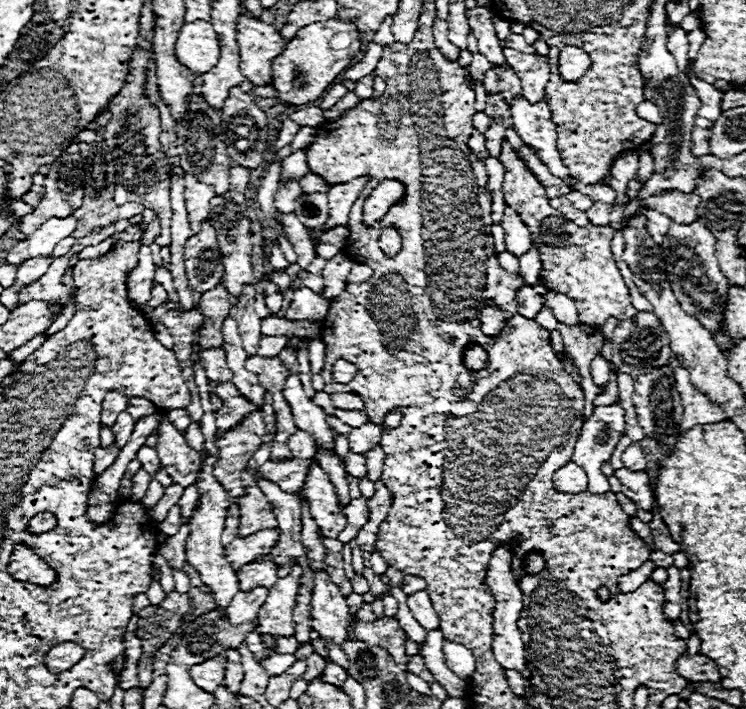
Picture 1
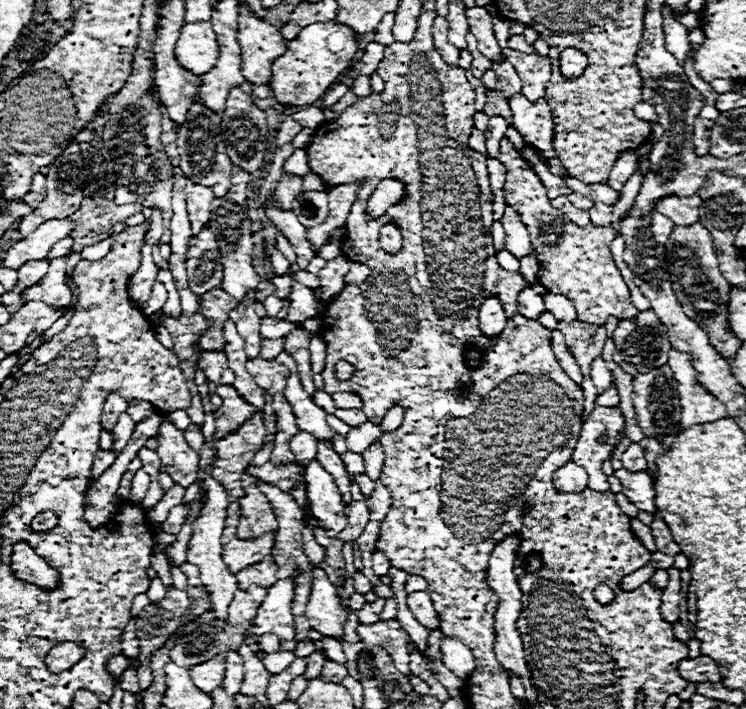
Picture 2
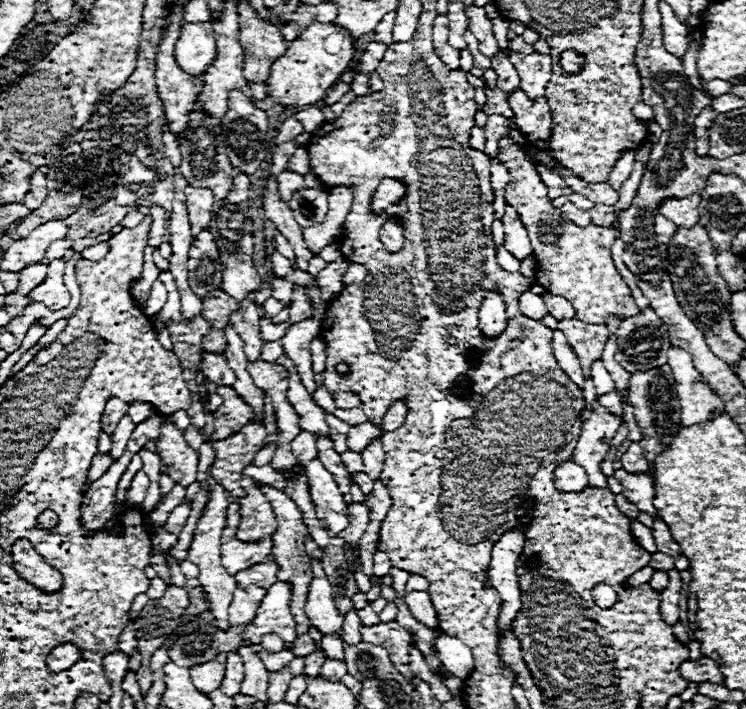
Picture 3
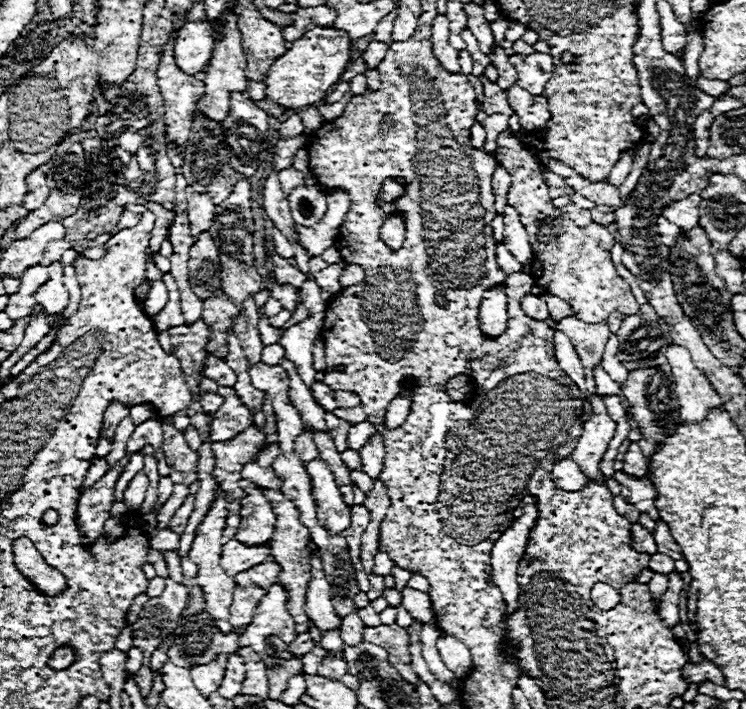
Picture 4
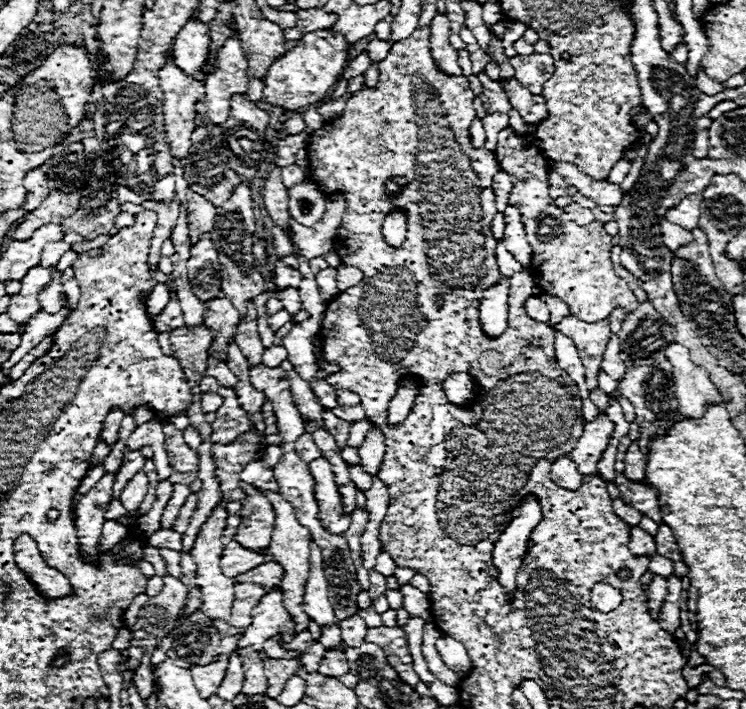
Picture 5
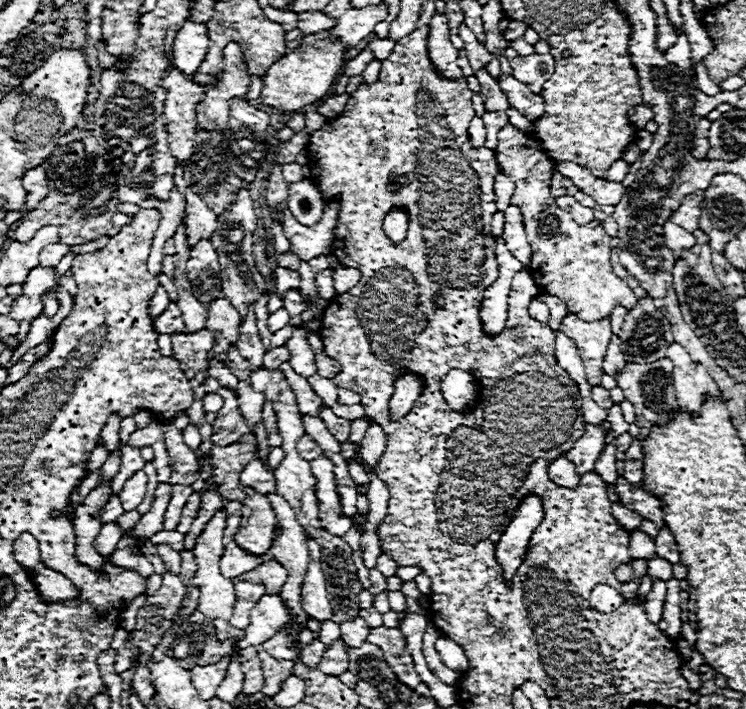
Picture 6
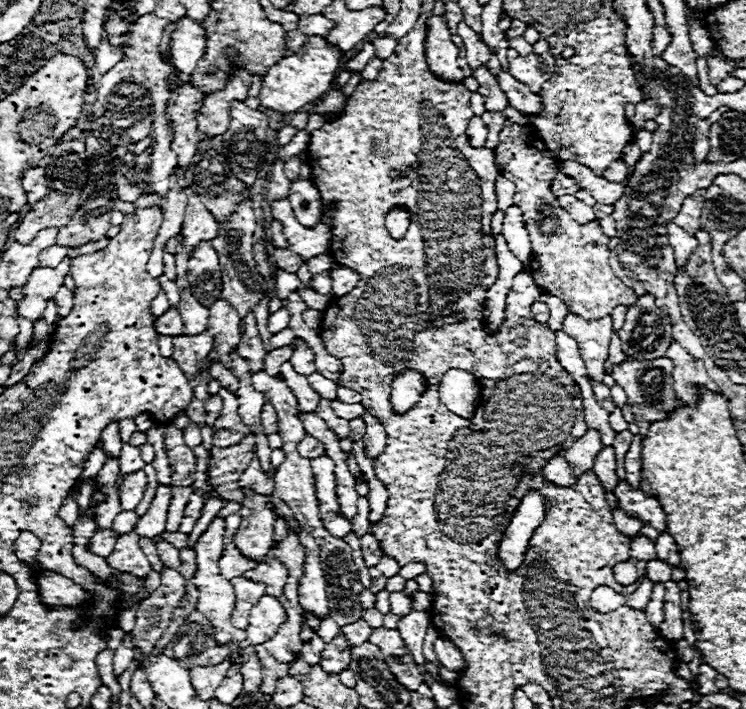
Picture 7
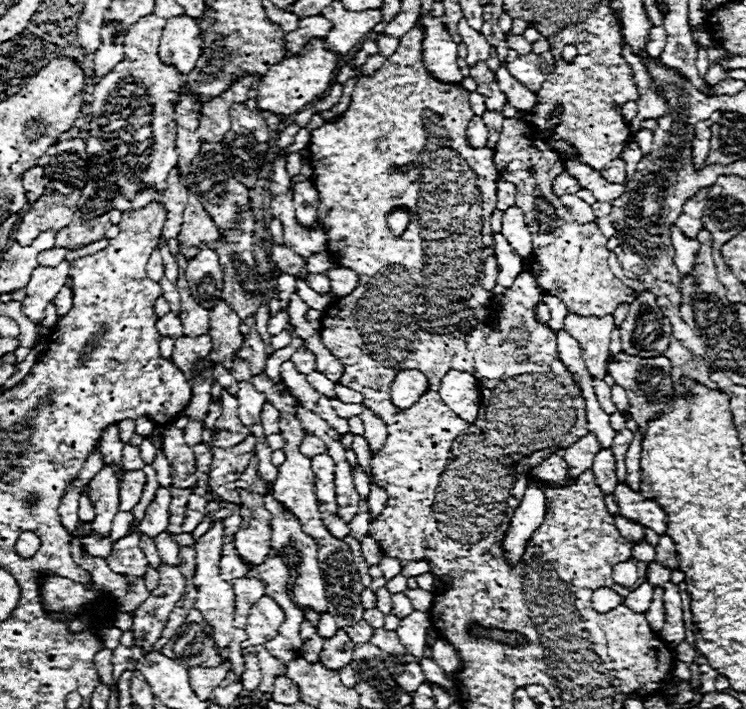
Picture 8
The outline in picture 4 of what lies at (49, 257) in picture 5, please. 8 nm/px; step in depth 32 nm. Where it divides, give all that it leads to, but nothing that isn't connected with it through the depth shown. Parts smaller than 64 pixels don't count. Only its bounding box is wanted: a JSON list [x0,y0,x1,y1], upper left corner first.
[42,240,72,266]

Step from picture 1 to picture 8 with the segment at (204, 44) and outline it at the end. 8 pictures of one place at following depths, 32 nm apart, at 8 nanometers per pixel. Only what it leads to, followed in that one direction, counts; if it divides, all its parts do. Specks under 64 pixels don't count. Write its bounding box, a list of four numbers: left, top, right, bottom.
[160,16,202,74]

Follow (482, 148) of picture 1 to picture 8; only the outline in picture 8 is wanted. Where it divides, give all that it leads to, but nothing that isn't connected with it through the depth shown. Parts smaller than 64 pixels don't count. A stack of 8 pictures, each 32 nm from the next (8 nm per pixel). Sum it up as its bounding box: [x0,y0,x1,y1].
[466,116,488,148]

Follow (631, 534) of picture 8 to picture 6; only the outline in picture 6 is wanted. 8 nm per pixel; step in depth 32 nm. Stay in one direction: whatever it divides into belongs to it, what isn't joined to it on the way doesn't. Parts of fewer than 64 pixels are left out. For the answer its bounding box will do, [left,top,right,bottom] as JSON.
[612,502,642,532]

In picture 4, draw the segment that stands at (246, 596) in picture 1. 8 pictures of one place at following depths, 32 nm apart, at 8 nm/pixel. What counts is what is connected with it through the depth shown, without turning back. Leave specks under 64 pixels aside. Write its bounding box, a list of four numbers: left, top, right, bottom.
[230,586,266,628]

